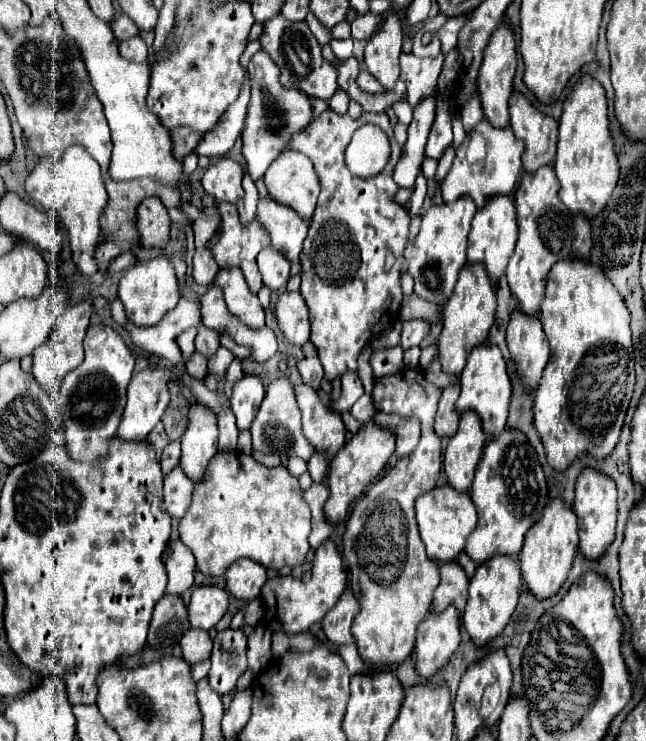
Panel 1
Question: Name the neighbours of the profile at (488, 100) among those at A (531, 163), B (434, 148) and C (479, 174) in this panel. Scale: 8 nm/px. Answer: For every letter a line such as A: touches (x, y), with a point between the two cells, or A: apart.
A: touches (508, 108)
B: apart
C: touches (493, 124)

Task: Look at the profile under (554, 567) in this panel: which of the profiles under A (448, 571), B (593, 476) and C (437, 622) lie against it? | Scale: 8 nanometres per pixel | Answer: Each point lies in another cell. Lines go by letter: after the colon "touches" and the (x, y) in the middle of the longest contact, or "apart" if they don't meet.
A: apart
B: touches (577, 528)
C: apart

